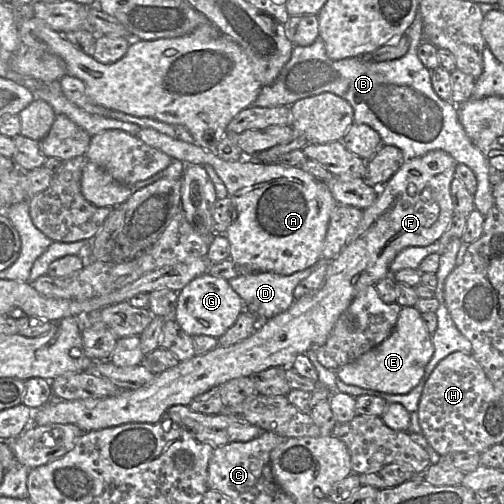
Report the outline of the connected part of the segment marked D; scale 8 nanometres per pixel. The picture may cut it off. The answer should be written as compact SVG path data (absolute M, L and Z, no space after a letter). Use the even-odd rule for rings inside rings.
M312 267L290 275L279 275L273 272L254 272L227 281L243 301L244 309L246 308L248 313L254 314L260 320L267 320L290 308L295 301L293 296L295 287L312 272Z

